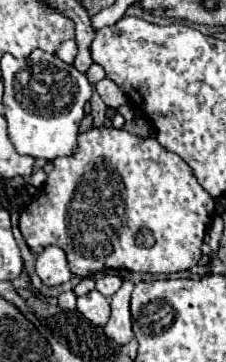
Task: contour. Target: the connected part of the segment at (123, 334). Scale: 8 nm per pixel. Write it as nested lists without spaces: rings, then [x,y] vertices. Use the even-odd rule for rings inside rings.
[[[123,281],[121,289],[111,297],[111,319],[103,327],[105,335],[113,339],[117,345],[127,345],[133,339],[131,313],[129,313],[131,291],[133,291],[133,283]]]

